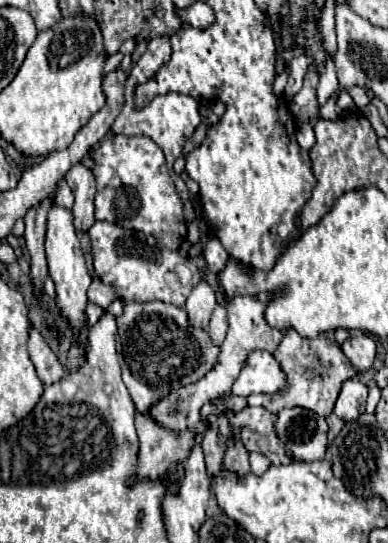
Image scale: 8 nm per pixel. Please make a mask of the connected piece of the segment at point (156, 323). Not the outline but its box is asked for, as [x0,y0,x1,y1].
[117,302,219,416]

